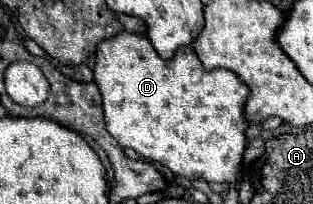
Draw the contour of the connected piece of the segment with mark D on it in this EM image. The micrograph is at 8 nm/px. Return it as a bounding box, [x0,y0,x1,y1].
[94,31,248,185]

